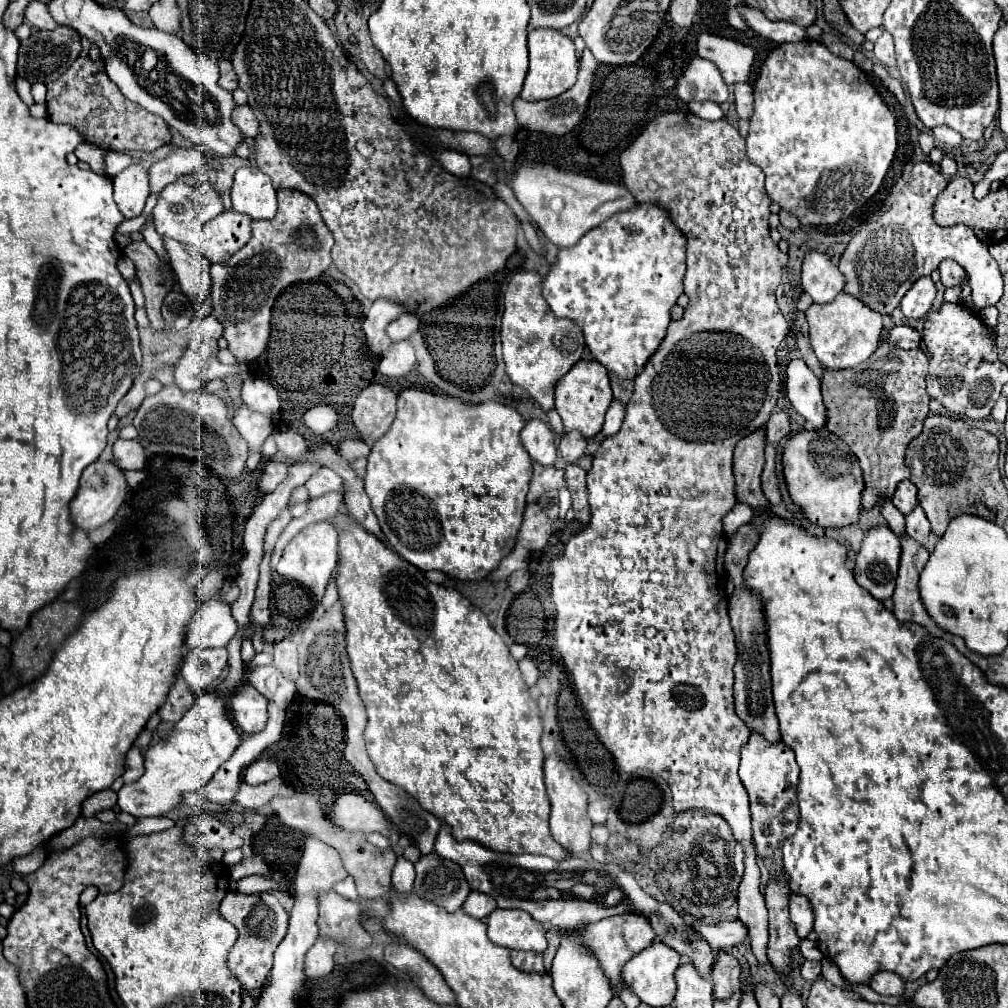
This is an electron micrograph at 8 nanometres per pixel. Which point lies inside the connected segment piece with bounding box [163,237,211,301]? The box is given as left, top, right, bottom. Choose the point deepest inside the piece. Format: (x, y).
(192, 269)

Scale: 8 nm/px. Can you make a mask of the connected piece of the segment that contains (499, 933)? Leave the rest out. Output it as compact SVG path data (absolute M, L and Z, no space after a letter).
M495 909L487 917L487 935L493 943L543 953L547 949L545 929L527 911L521 909Z

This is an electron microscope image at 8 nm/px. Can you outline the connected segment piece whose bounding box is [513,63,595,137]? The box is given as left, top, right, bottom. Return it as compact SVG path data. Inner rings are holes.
M583 67L579 69L579 77L577 77L577 83L565 91L563 95L555 97L555 99L549 99L549 101L525 101L521 97L515 99L513 103L513 109L515 109L515 115L517 115L517 121L521 127L529 129L529 131L537 131L537 133L543 133L547 137L563 137L565 133L569 133L581 119L583 119L583 113L587 109L587 101L589 101L589 95L591 95L591 85L593 85L593 67Z

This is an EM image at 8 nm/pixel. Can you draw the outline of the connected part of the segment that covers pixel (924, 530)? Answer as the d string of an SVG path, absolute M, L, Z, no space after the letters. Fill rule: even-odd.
M917 505L909 515L905 515L905 525L907 525L907 535L917 539L919 543L925 543L931 529L929 529L929 521L927 521L927 515L923 513L923 509Z

